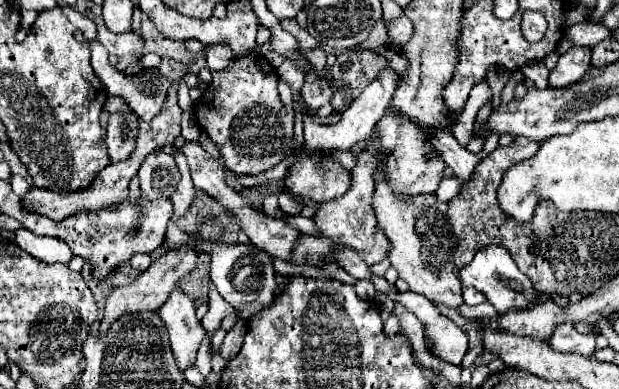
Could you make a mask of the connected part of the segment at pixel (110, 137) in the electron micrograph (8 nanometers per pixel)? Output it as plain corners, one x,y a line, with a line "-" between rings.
128,108
128,112
114,112
110,114
106,126
106,146
112,162
120,162
132,154
136,148
136,134
138,134
138,116

